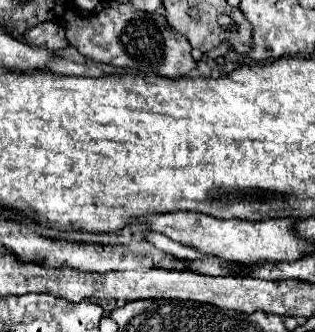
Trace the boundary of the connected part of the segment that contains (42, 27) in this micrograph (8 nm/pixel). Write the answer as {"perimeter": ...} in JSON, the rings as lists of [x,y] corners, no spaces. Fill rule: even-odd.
{"perimeter":[[[41,22],[33,30],[25,32],[23,38],[27,42],[33,42],[37,46],[47,48],[49,52],[55,52],[55,50],[61,50],[61,48],[69,46],[69,42],[65,38],[65,28],[57,22]]]}

